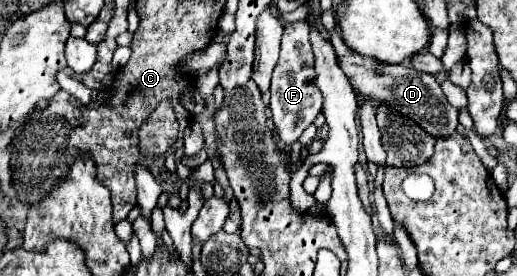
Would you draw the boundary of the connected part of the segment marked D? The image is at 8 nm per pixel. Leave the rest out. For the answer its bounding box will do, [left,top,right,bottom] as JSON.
[331,29,459,137]

